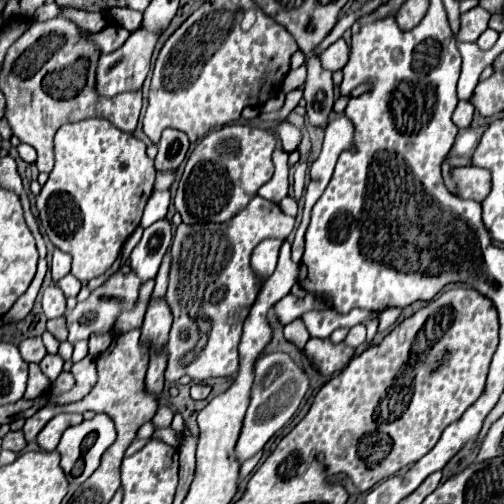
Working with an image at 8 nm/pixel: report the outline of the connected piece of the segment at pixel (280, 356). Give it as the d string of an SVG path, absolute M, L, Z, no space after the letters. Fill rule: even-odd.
M285 352L264 354L256 362L256 378L252 386L250 408L244 418L244 428L236 444L236 456L240 462L254 456L264 444L294 416L309 389L305 371ZM289 393L289 394L288 394Z

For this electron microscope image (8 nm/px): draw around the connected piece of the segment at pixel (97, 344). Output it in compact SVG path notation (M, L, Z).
M102 332L102 334L92 334L88 338L88 354L96 358L100 352L104 352L112 342L112 332Z

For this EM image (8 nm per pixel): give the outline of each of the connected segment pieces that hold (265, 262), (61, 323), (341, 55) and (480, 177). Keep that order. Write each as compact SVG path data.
M268 238L268 240L262 240L254 248L254 252L252 252L252 268L262 276L262 280L266 280L274 272L278 252L280 252L282 244L284 244L282 238Z
M56 318L56 320L48 320L48 326L46 330L58 340L58 342L64 342L66 336L68 336L68 330L66 330L66 320L64 318Z
M340 38L338 42L334 42L328 50L324 50L324 52L320 54L320 60L322 60L322 64L324 64L326 70L336 72L336 70L342 70L342 68L346 66L348 54L350 54L350 48L348 48L348 44L344 42L344 38Z
M454 168L456 184L460 184L460 196L482 202L490 194L490 172L484 168Z

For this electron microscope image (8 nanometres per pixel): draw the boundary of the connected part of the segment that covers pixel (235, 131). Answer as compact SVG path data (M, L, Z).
M226 124L204 136L192 150L174 196L182 222L228 222L236 216L236 212L248 206L248 202L258 194L260 186L272 178L274 146L276 138L270 132L250 124Z

